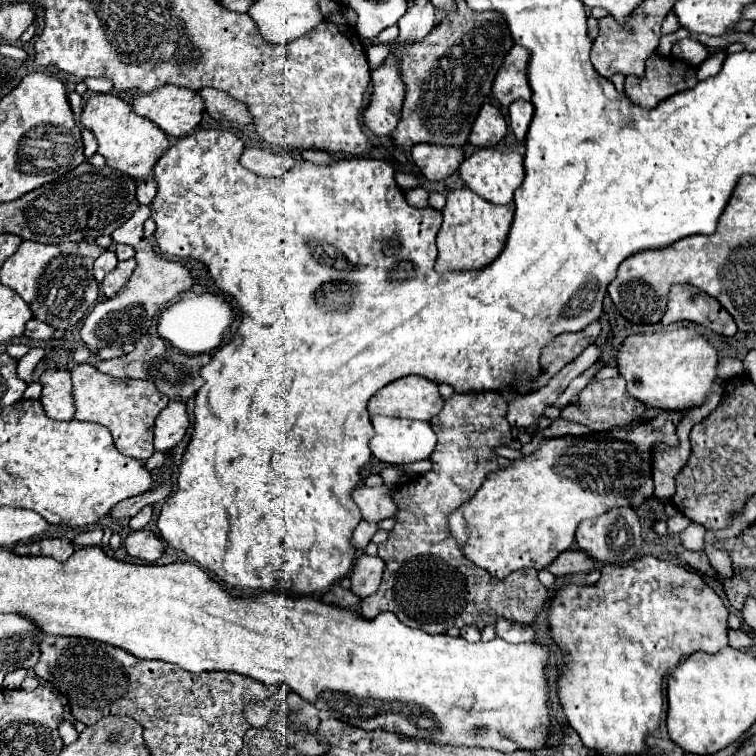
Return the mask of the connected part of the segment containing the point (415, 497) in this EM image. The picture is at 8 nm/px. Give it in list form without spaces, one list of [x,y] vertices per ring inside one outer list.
[[[467,391],[453,393],[439,415],[435,415],[429,423],[439,439],[435,451],[431,453],[431,471],[425,475],[407,479],[391,489],[391,499],[397,505],[395,511],[395,527],[389,531],[389,539],[379,545],[379,557],[385,561],[385,571],[377,593],[365,597],[361,601],[361,613],[365,619],[373,619],[383,611],[391,611],[397,619],[413,629],[421,629],[425,633],[445,633],[449,627],[465,627],[475,625],[483,631],[487,625],[495,625],[499,619],[507,619],[511,623],[529,625],[535,615],[543,609],[547,601],[547,589],[537,579],[537,569],[521,569],[505,579],[495,579],[487,571],[471,565],[461,549],[455,545],[447,529],[447,517],[451,511],[469,501],[471,495],[477,493],[481,483],[489,473],[499,471],[497,463],[497,445],[507,445],[511,441],[511,425],[505,419],[507,401],[495,391]]]

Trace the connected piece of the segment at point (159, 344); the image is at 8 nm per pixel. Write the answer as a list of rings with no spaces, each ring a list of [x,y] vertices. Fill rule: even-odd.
[[[143,335],[137,341],[135,351],[131,351],[131,353],[127,353],[123,357],[111,359],[111,361],[97,361],[95,369],[105,373],[105,375],[109,375],[109,377],[115,377],[115,379],[147,379],[147,381],[153,381],[155,387],[161,393],[165,393],[167,397],[181,397],[183,401],[187,401],[203,385],[203,379],[201,379],[199,371],[209,361],[211,361],[209,353],[183,355],[183,353],[179,353],[175,349],[165,349],[163,339],[151,337],[151,335]]]

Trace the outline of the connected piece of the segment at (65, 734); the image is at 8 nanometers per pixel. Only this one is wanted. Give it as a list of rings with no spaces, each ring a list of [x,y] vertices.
[[[63,721],[59,725],[59,735],[61,735],[61,739],[63,739],[65,745],[71,745],[77,739],[77,731],[75,731],[75,727],[73,727],[71,721]]]

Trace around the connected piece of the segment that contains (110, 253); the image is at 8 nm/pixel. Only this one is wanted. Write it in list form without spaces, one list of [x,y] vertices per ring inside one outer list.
[[[107,249],[107,251],[95,261],[95,279],[101,283],[103,277],[105,277],[111,269],[115,269],[115,265],[117,265],[115,251],[113,251],[113,249]]]

